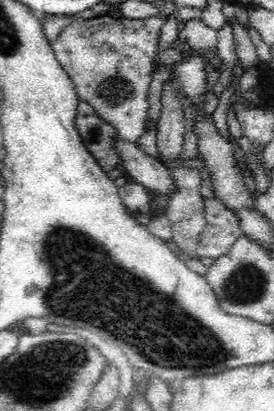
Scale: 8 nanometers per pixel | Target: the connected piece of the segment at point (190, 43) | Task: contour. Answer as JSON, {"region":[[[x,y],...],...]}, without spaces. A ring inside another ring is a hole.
{"region":[[[201,17],[179,22],[178,29],[177,45],[188,47],[194,54],[202,57],[205,62],[210,62],[221,73],[222,59],[215,53],[217,52],[218,32],[209,28]]]}

